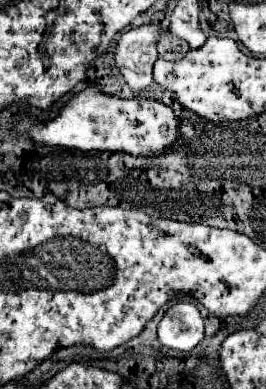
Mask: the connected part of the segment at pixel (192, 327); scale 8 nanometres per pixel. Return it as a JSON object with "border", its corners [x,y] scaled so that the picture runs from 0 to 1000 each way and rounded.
{"border":[[[680,776],[628,797],[598,833],[598,879],[643,900],[711,905],[763,869],[763,817],[726,781]]]}

